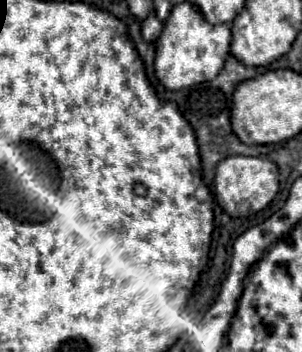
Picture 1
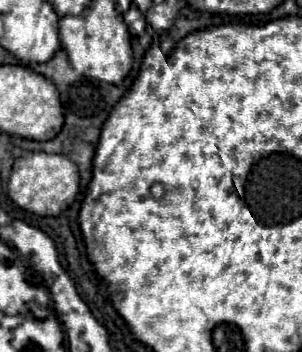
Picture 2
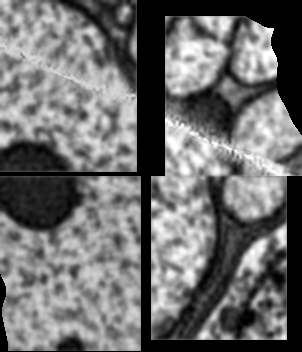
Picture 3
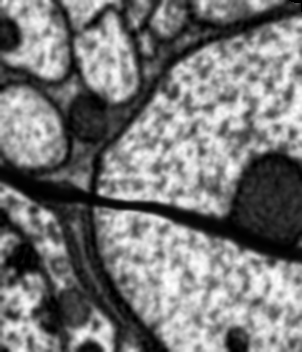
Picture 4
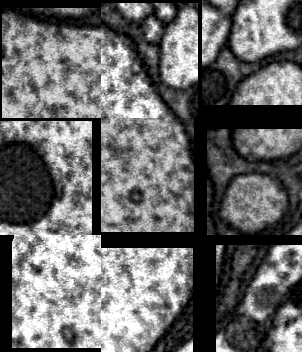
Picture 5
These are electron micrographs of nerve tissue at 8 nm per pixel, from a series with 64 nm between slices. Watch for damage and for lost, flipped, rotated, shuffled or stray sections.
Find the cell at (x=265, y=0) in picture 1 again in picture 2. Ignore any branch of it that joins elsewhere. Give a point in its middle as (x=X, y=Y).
(x=16, y=11)

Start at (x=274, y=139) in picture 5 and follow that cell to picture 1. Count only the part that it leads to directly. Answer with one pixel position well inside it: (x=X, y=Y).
(x=267, y=110)

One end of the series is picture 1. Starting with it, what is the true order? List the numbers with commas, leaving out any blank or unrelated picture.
1, 2, 3, 4, 5

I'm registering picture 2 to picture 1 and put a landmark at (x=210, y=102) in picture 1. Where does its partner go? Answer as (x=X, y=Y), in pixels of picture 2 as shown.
(x=81, y=100)

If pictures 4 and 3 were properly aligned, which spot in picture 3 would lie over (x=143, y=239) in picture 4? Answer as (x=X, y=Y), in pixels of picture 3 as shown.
(x=166, y=250)

